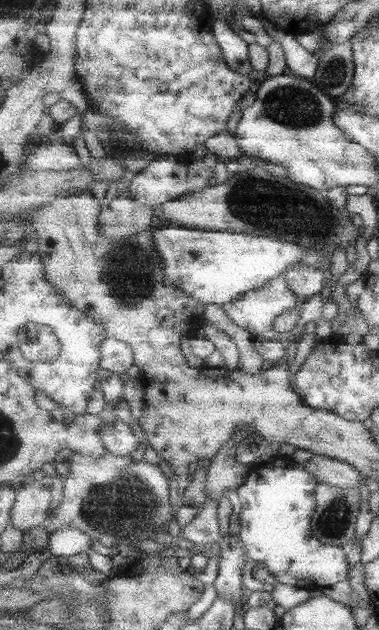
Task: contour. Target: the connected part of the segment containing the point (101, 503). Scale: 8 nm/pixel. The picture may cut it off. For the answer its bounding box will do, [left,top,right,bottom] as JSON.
[42,451,177,550]

